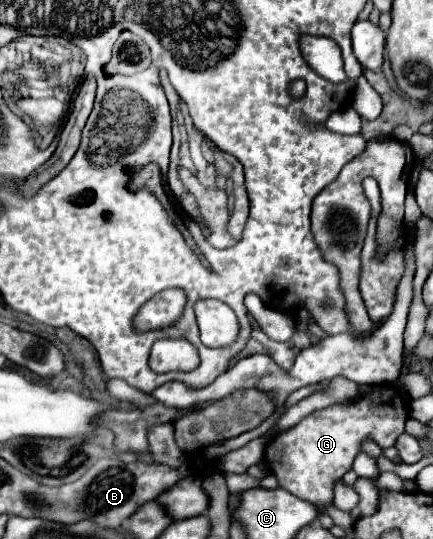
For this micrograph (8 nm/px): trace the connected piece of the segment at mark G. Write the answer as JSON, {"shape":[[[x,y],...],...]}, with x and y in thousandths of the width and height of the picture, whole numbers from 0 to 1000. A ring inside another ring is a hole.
{"shape":[[[841,716],[836,735],[822,746],[730,761],[688,790],[637,805],[614,827],[610,846],[628,861],[628,876],[651,905],[739,942],[744,935],[767,931],[771,898],[808,872],[831,839],[831,824],[855,813],[878,831],[910,827],[915,813],[933,801],[938,776],[942,753],[919,727],[910,731],[896,716]],[[905,735],[915,735],[915,753],[905,750]]]}

